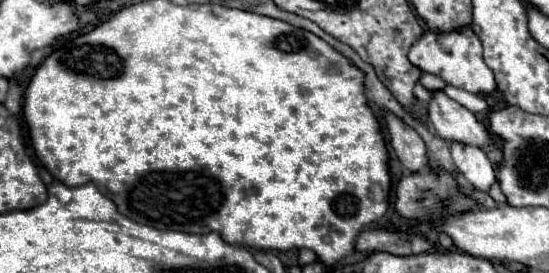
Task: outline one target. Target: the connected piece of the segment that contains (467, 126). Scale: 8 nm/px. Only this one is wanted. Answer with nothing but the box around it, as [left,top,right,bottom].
[427,91,493,151]

